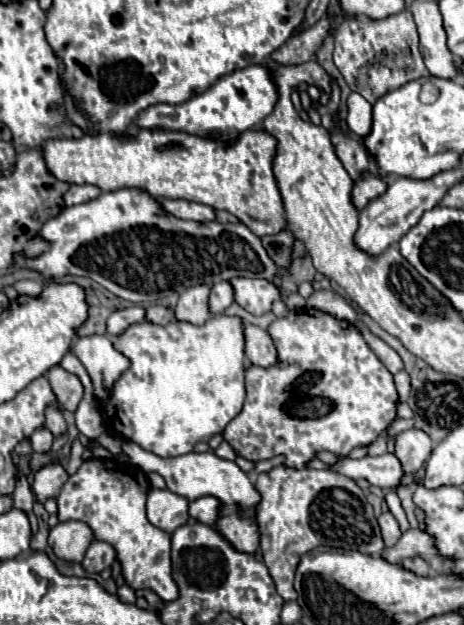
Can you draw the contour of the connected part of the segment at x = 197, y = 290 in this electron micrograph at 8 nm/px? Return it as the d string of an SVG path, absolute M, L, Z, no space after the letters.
M205 284L185 290L175 306L175 318L181 322L191 322L195 326L205 324L211 316L207 296L209 296L209 286Z

